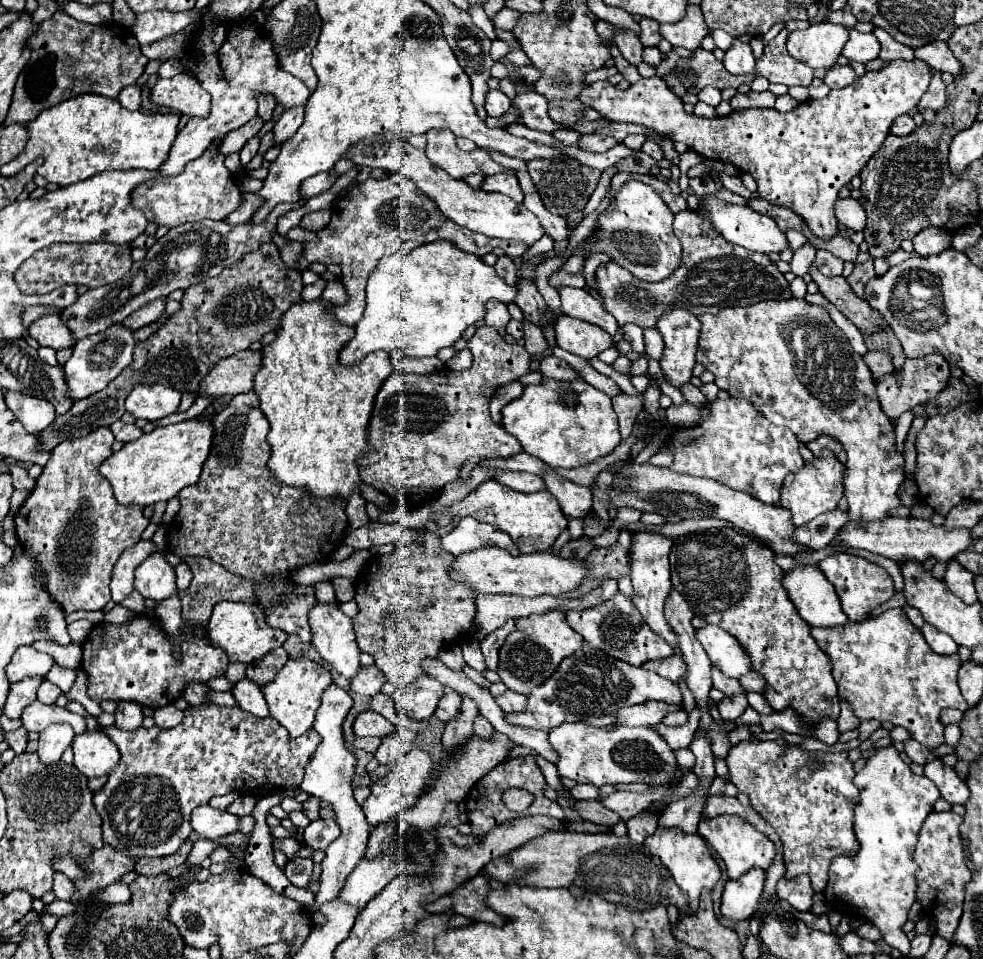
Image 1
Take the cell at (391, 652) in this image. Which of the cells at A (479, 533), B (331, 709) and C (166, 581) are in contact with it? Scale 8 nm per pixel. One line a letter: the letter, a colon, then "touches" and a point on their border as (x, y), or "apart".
A: touches (443, 548)
B: apart
C: apart

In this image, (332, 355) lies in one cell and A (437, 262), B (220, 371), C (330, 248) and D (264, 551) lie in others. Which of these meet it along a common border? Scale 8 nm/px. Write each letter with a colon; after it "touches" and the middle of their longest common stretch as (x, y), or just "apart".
A: touches (362, 358)
B: touches (257, 371)
C: touches (339, 320)
D: touches (296, 486)

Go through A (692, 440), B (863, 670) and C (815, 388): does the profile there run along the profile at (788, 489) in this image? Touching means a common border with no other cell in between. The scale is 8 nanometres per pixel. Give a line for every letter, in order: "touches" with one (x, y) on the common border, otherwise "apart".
A: touches (784, 478)
B: apart
C: touches (842, 480)

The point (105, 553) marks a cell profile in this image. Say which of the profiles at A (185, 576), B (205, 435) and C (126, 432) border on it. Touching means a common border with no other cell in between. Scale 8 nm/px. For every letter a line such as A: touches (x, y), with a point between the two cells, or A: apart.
A: apart
B: touches (111, 486)
C: touches (111, 432)

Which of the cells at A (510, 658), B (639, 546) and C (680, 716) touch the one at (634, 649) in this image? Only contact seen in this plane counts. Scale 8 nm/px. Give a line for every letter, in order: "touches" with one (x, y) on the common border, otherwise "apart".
A: touches (573, 628)
B: touches (649, 625)
C: apart

